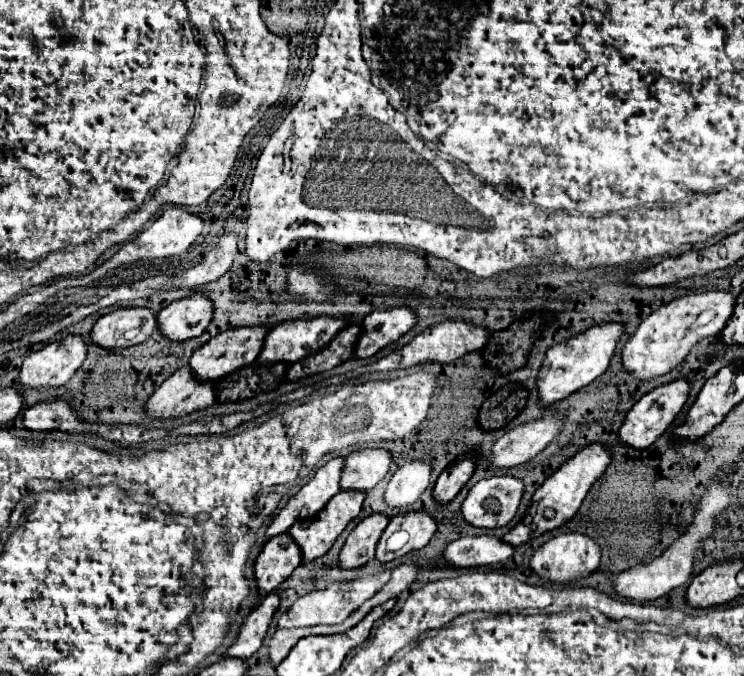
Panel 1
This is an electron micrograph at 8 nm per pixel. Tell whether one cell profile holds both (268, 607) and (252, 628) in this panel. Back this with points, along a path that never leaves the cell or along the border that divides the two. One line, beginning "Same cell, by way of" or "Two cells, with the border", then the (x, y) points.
Same cell, by way of (250, 621)

